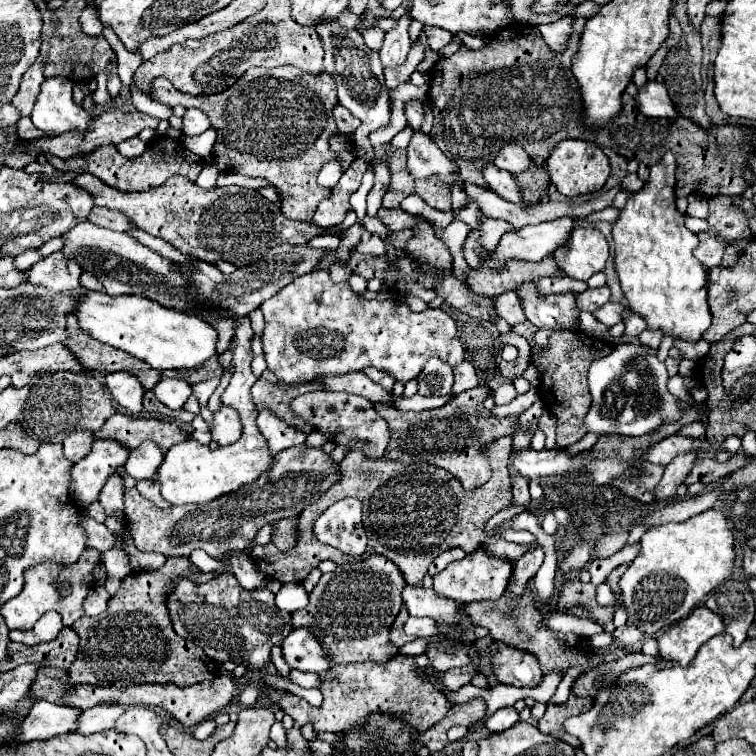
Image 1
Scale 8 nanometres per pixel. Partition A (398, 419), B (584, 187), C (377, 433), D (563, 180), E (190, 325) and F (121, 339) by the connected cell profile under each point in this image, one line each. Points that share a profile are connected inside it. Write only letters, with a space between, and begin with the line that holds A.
A
B D
C
E F

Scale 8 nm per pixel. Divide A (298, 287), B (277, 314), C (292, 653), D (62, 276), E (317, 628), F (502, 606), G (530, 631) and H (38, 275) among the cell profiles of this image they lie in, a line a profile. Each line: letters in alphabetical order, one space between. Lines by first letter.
A B
C
D H
E
F G

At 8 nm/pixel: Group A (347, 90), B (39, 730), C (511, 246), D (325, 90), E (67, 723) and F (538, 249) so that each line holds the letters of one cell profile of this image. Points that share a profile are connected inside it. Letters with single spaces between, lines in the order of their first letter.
A
B E
C F
D

